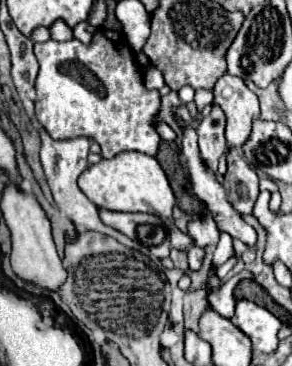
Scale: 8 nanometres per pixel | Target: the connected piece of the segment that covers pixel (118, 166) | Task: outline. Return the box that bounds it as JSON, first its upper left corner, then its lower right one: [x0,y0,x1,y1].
[78,151,192,249]

